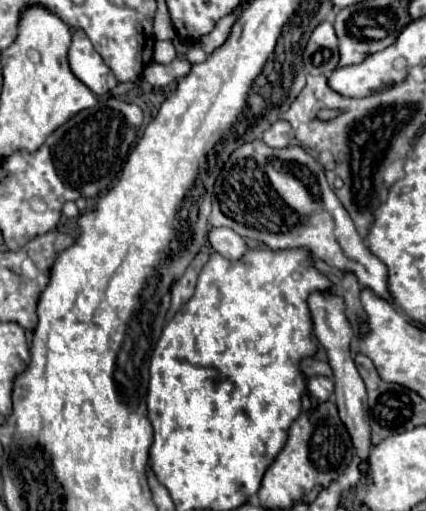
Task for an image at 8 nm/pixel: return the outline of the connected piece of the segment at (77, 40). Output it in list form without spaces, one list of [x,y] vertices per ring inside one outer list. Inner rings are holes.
[[[81,30],[73,32],[73,42],[69,48],[69,66],[71,72],[97,96],[111,92],[119,84],[111,68],[95,52],[95,48]]]

